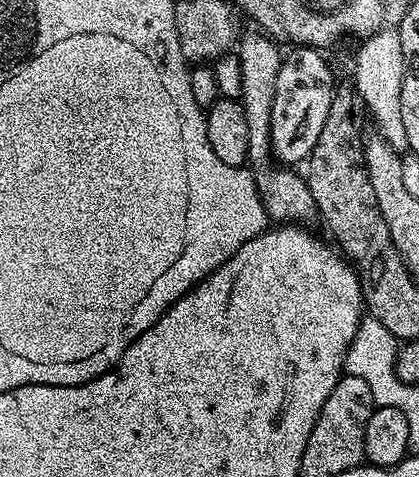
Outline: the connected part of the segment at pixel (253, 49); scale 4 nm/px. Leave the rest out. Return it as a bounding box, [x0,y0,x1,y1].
[236,30,318,225]

